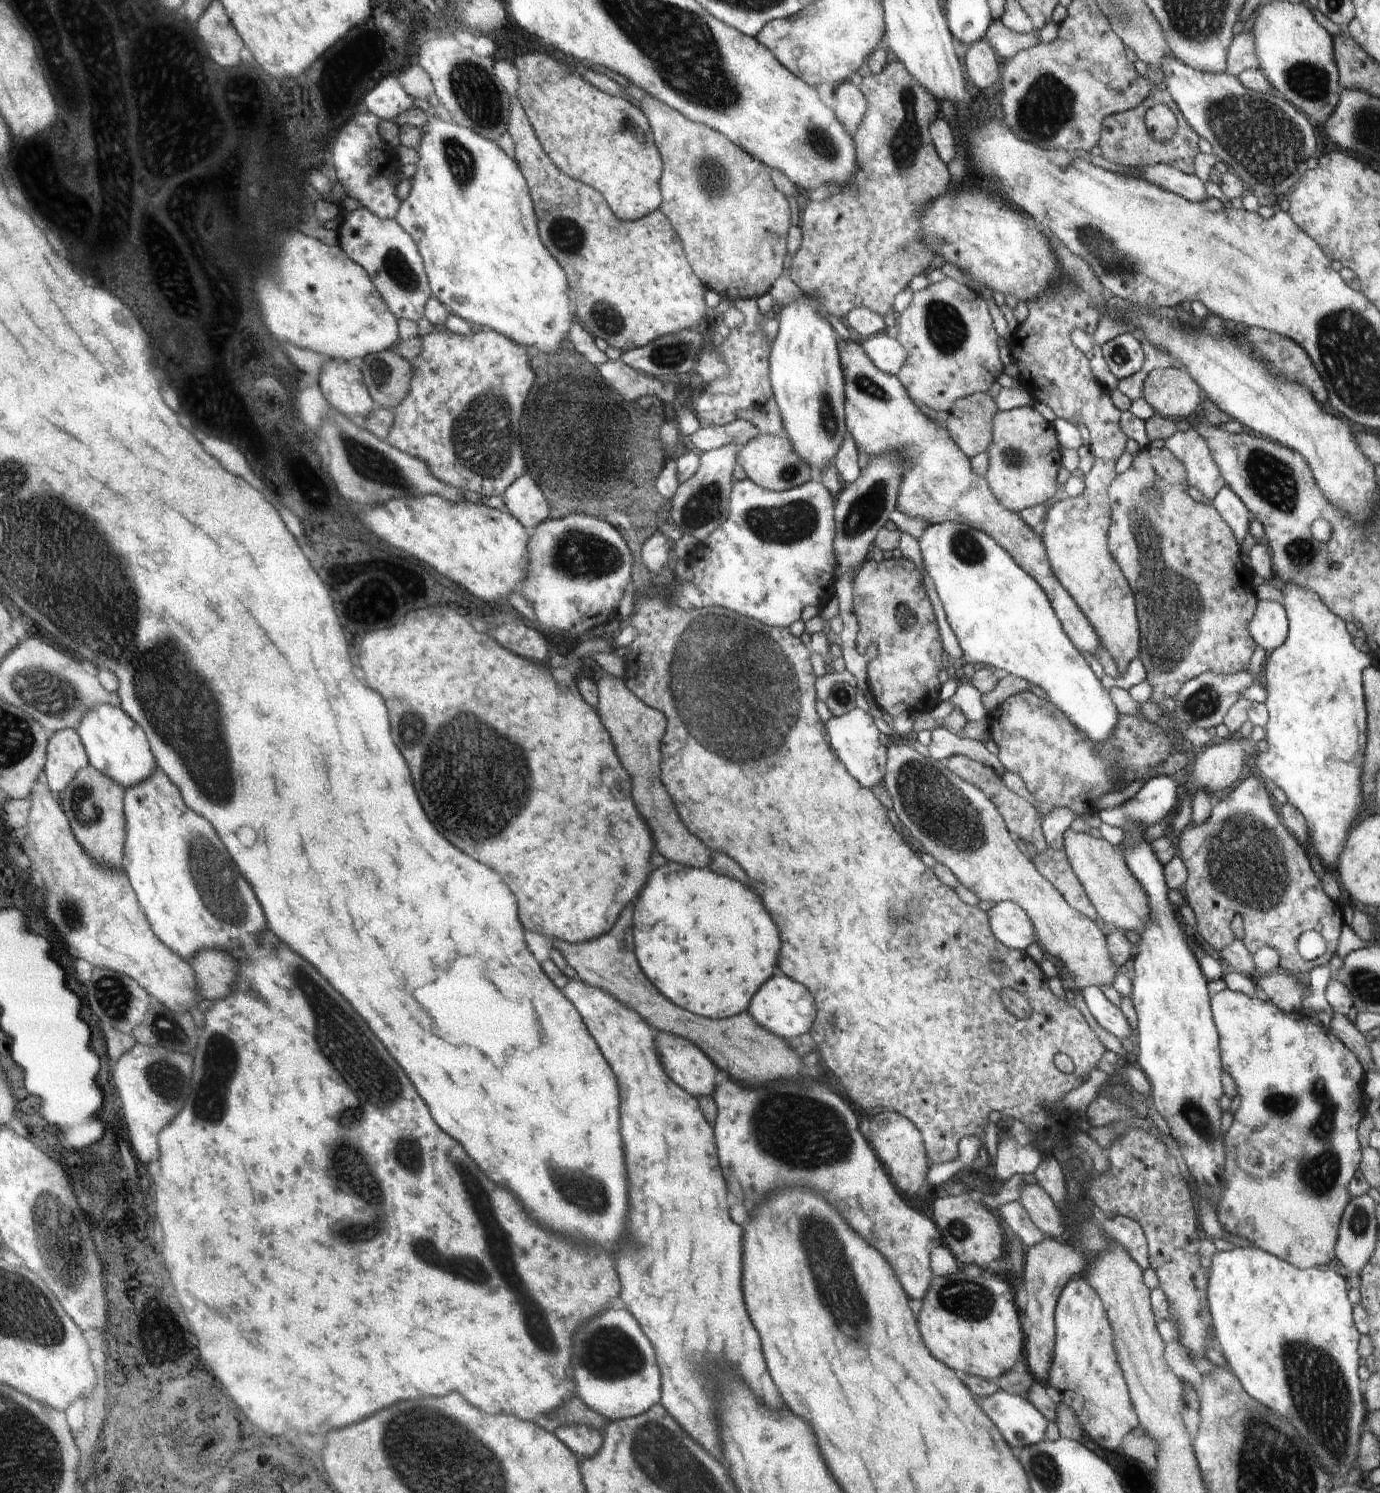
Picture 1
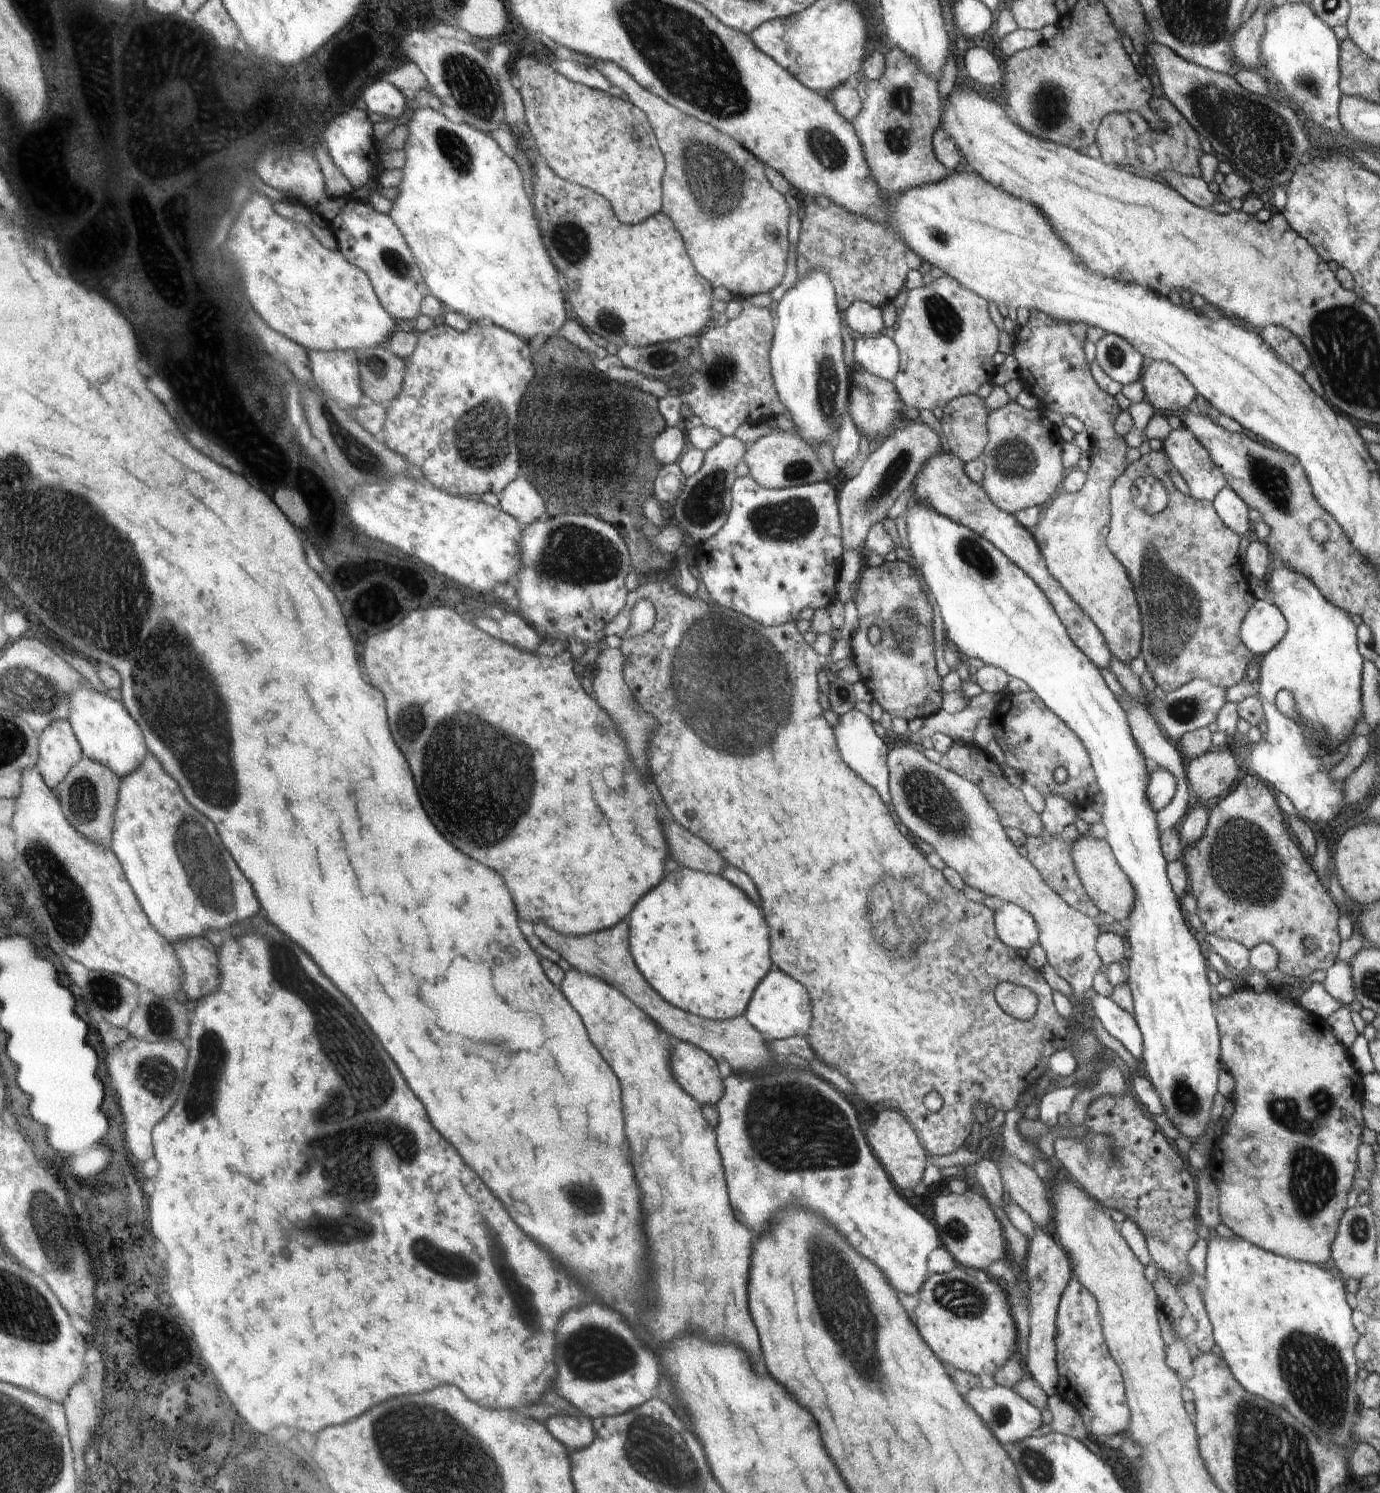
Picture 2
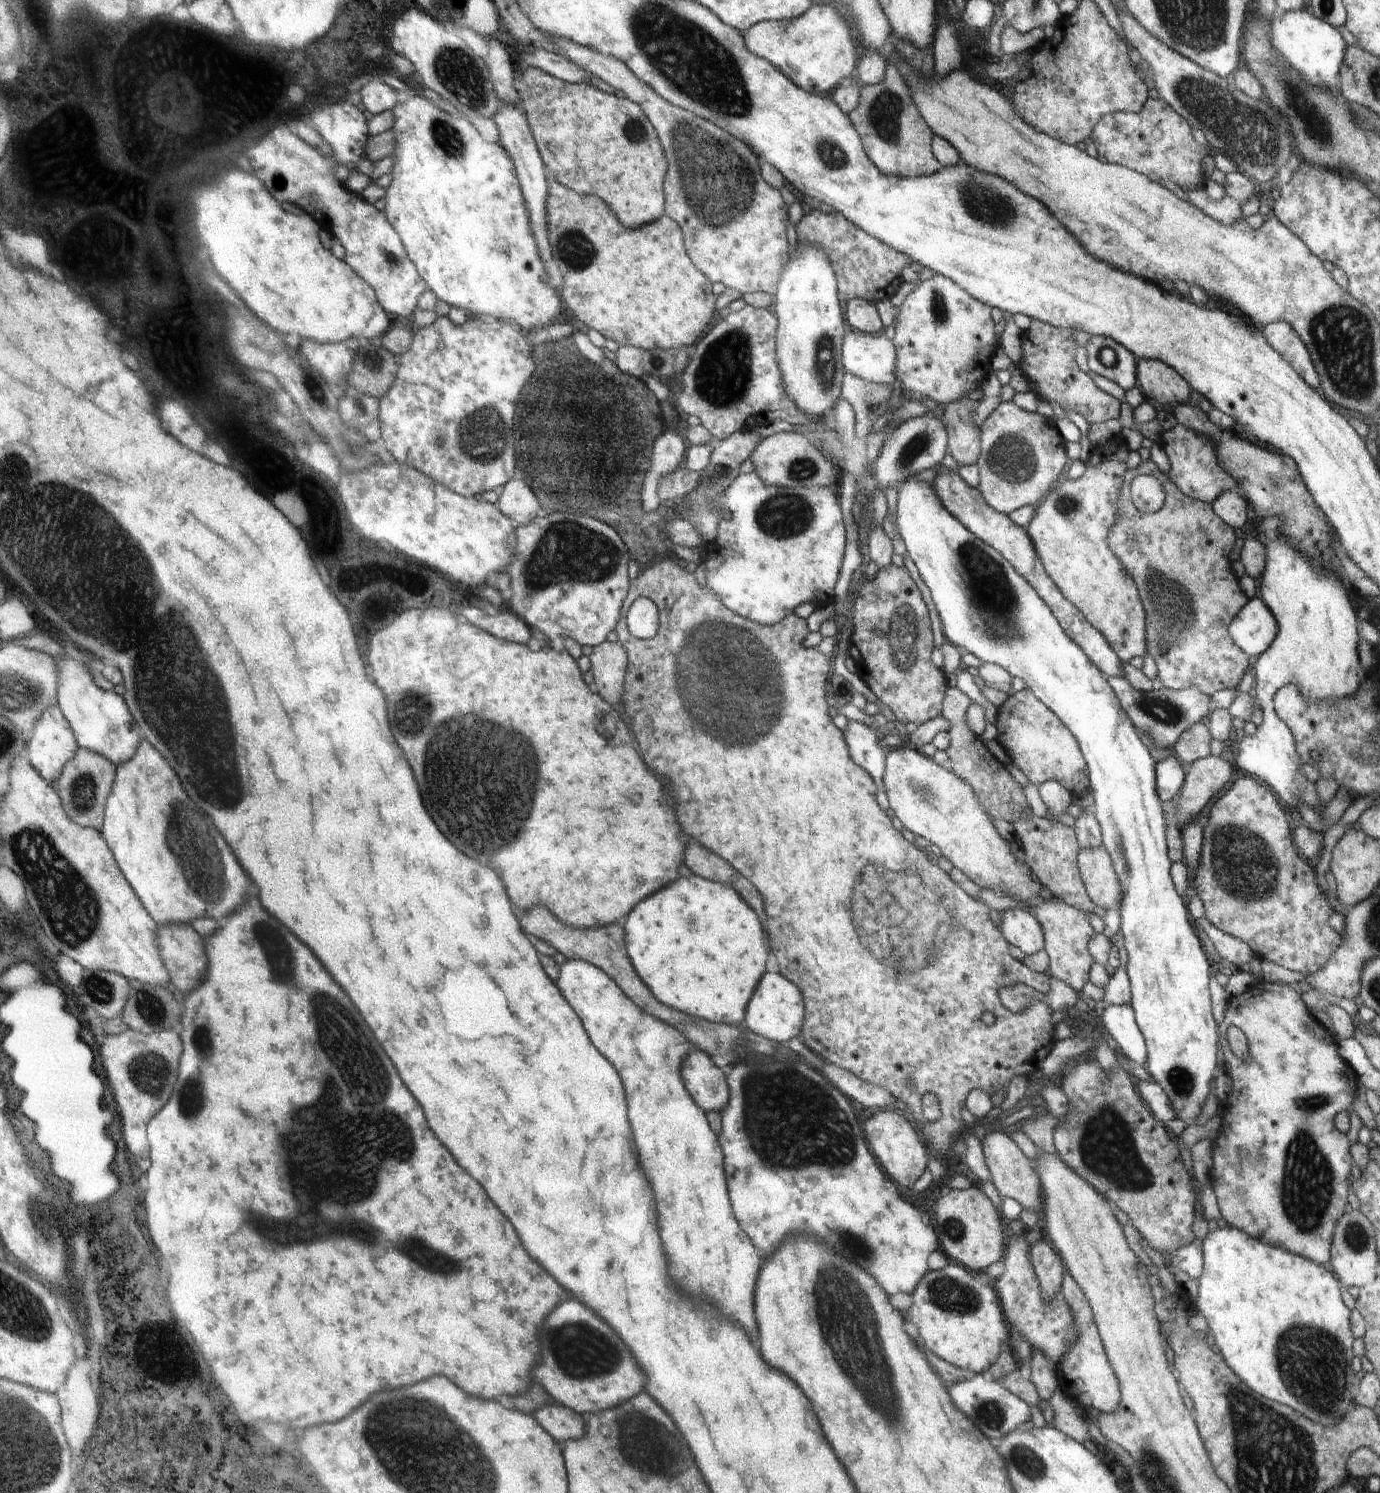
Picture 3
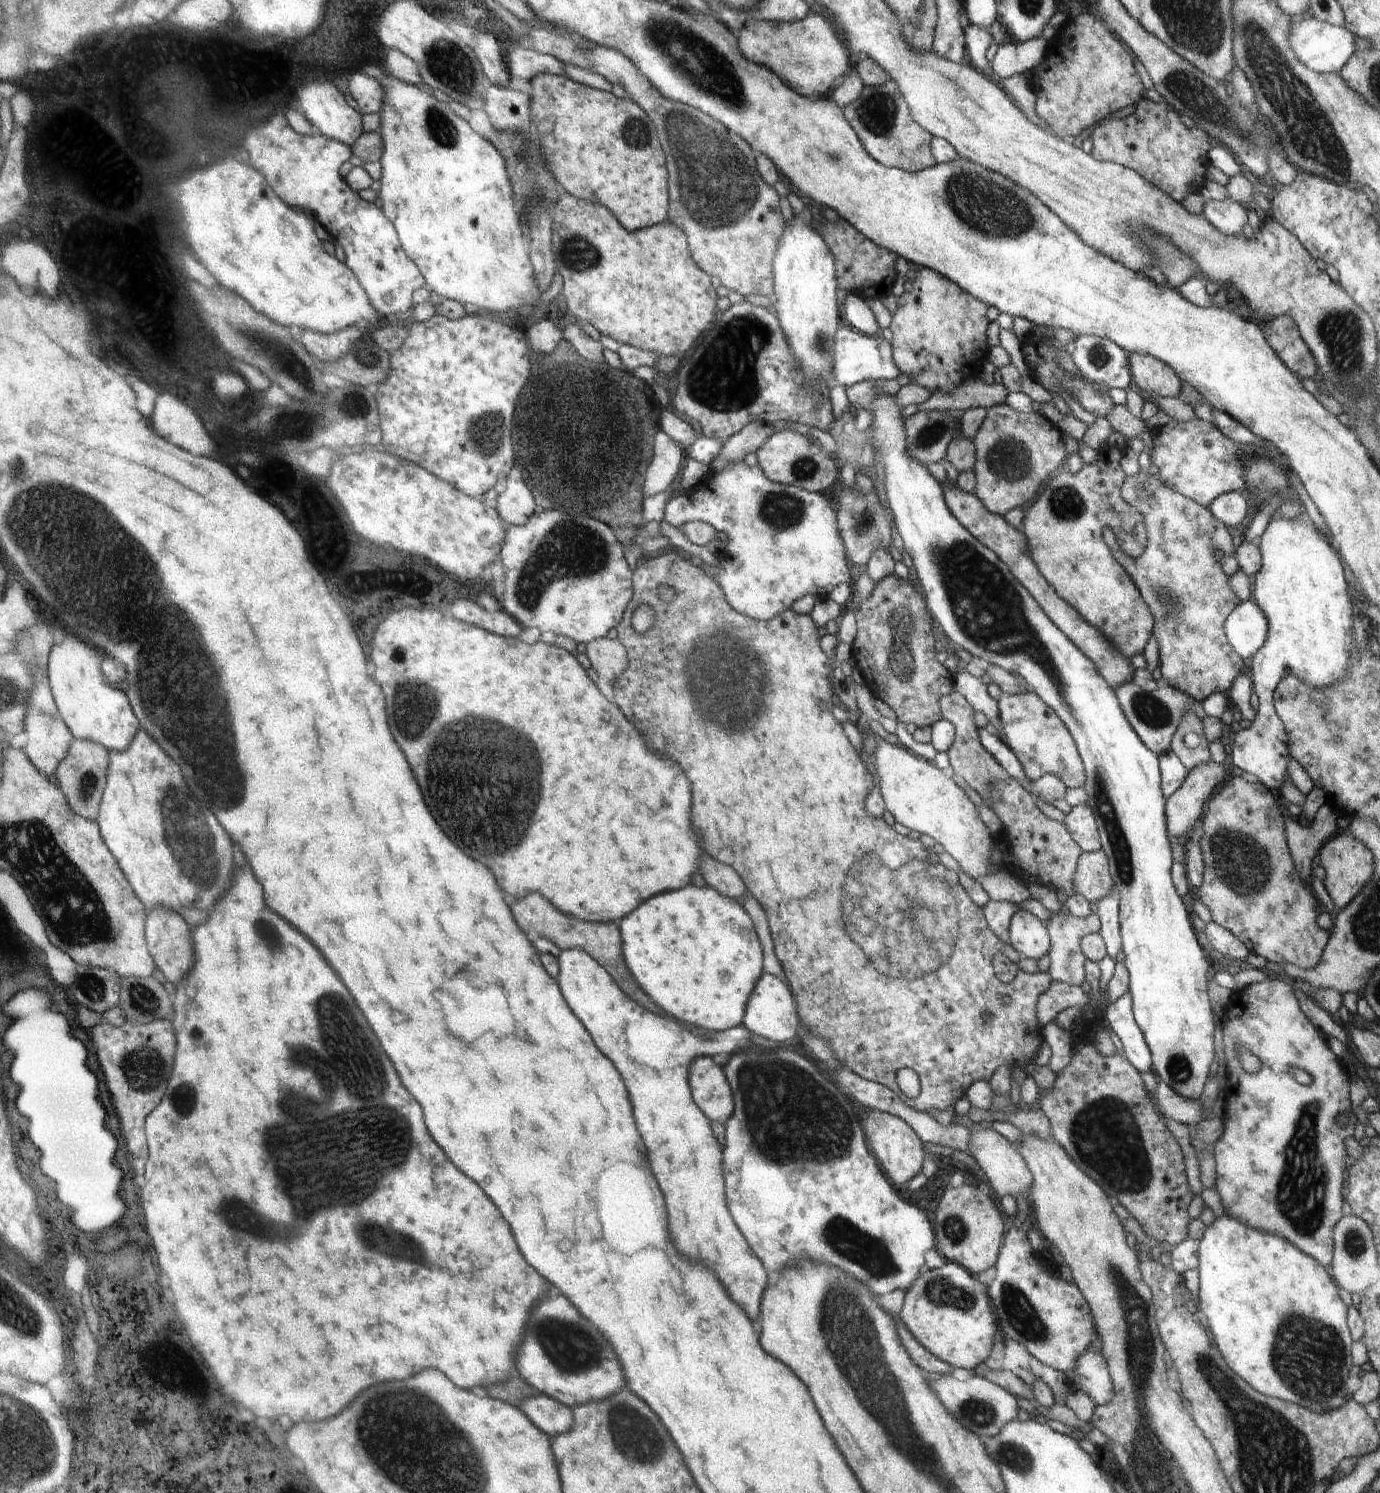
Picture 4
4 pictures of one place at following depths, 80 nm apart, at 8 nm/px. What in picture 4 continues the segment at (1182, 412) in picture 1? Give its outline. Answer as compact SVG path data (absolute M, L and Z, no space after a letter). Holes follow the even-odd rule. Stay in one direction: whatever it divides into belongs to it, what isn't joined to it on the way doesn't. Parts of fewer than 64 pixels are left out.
M1131 353L1129 367L1137 385L1154 397L1178 397L1182 388L1181 378L1167 363L1151 357Z

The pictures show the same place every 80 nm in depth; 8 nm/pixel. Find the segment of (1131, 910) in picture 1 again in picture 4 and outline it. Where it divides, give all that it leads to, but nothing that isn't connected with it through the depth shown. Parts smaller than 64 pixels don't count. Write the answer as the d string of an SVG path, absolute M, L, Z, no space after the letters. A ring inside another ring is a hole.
M1102 848L1095 851L1081 851L1080 860L1077 862L1077 872L1075 874L1075 892L1084 895L1089 902L1098 902L1101 898L1109 895L1116 888L1108 866L1107 854Z

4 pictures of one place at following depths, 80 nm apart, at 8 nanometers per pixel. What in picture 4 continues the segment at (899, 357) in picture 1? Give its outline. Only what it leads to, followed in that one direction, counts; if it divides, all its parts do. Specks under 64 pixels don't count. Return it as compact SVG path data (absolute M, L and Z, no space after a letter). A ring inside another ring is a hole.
M842 327L835 335L835 382L852 386L862 380L897 379L901 370L893 357L892 342L884 337L872 338L853 327Z

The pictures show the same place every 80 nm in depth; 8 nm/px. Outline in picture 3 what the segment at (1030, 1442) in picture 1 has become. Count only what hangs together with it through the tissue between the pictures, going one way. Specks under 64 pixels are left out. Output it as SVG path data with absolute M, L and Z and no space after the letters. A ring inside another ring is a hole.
M976 1373L972 1380L956 1382L954 1386L948 1388L950 1396L954 1398L954 1404L970 1418L970 1422L974 1422L974 1426L982 1426L982 1432L988 1438L1002 1440L1006 1434L1013 1433L1018 1428L1022 1429L1026 1420L1031 1419L1030 1406L1024 1399L1006 1390L998 1381L984 1379L980 1373Z

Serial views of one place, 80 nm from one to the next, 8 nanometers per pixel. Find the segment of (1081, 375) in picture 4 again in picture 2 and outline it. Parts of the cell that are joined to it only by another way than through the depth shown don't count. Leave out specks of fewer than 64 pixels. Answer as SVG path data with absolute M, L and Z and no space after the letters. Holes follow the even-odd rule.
M1107 334L1094 345L1094 361L1112 380L1122 387L1140 380L1144 358L1134 346L1130 346L1130 342L1118 338L1116 334Z

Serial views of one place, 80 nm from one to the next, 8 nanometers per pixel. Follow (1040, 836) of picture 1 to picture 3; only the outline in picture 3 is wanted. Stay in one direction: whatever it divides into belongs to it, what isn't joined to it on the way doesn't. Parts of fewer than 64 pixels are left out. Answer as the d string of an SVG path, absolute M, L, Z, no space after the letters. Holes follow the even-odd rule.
M956 687L950 688L944 696L942 716L950 722L950 746L946 750L948 760L952 764L950 770L973 788L980 802L985 804L985 810L992 814L994 819L1002 819L1010 823L1018 820L1024 814L1028 816L1030 814L1029 804L1021 785L1010 775L1007 768L993 757L985 743L970 730L966 722L966 712L970 706L972 706L972 700L969 700L968 696L965 696L964 692L960 692Z

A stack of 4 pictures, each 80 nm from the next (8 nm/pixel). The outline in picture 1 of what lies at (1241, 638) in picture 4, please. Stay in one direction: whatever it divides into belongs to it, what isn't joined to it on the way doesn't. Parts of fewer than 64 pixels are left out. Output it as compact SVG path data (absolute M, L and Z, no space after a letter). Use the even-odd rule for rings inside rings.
M1270 600L1257 602L1254 617L1248 624L1248 632L1256 646L1263 648L1268 654L1284 643L1288 630L1289 621L1280 602Z

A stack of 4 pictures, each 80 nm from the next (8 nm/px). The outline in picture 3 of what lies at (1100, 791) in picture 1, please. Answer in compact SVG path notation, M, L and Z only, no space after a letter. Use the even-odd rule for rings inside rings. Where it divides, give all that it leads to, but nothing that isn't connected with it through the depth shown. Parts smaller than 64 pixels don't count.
M1026 688L1008 695L997 710L996 740L1030 783L1038 786L1042 782L1056 780L1074 797L1089 789L1088 764L1082 755L1080 744L1069 728L1032 691Z

